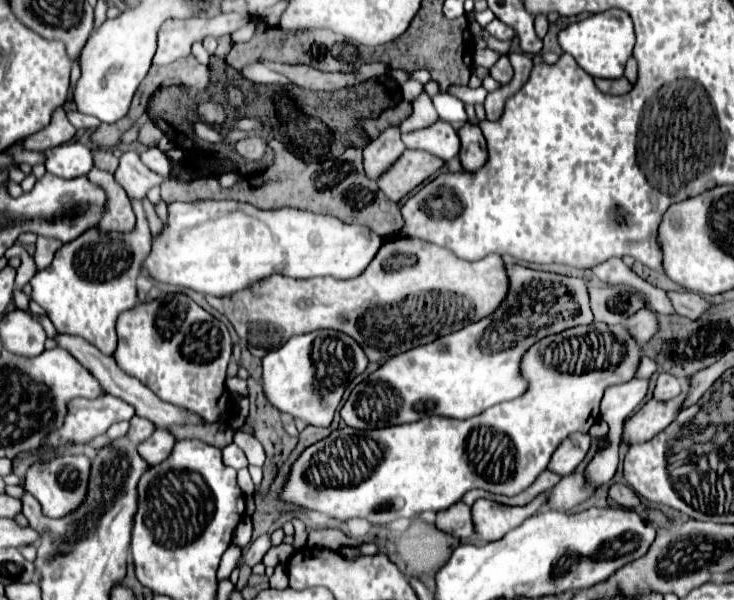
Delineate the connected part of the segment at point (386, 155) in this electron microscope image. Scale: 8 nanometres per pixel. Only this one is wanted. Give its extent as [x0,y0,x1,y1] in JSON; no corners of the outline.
[363,128,405,180]

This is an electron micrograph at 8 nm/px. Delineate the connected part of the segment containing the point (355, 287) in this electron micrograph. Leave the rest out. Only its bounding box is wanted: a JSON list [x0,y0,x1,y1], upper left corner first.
[207,238,507,362]

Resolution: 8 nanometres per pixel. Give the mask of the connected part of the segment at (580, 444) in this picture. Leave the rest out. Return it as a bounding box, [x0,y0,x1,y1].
[547,432,591,478]

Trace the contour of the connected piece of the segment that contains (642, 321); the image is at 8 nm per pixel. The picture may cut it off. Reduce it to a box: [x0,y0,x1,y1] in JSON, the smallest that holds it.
[625,308,659,344]

